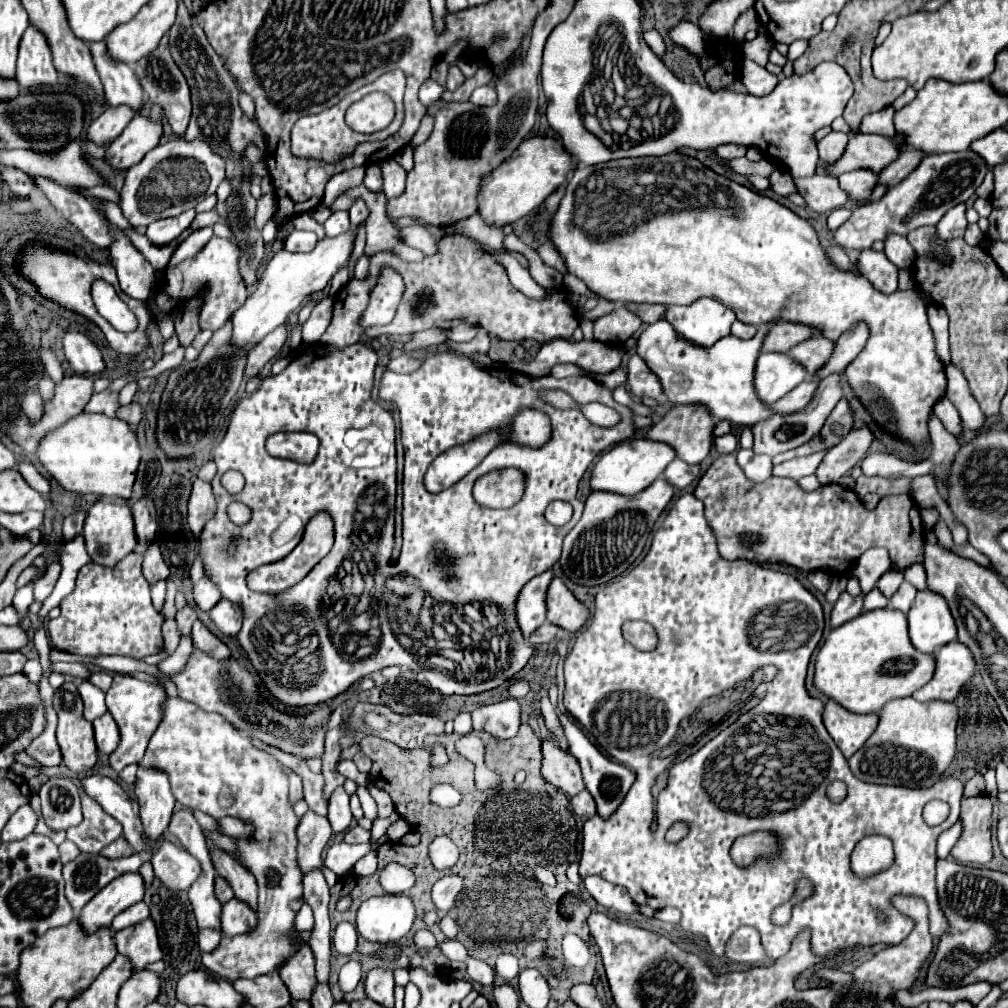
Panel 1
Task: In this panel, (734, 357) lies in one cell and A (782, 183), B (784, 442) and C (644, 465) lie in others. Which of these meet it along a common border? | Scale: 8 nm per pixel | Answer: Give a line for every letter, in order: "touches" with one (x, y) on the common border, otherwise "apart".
A: apart
B: touches (763, 420)
C: apart

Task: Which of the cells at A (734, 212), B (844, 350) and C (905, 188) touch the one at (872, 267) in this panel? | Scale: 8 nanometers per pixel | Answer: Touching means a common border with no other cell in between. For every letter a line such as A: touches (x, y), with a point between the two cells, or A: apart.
A: touches (875, 286)
B: apart
C: touches (862, 249)

